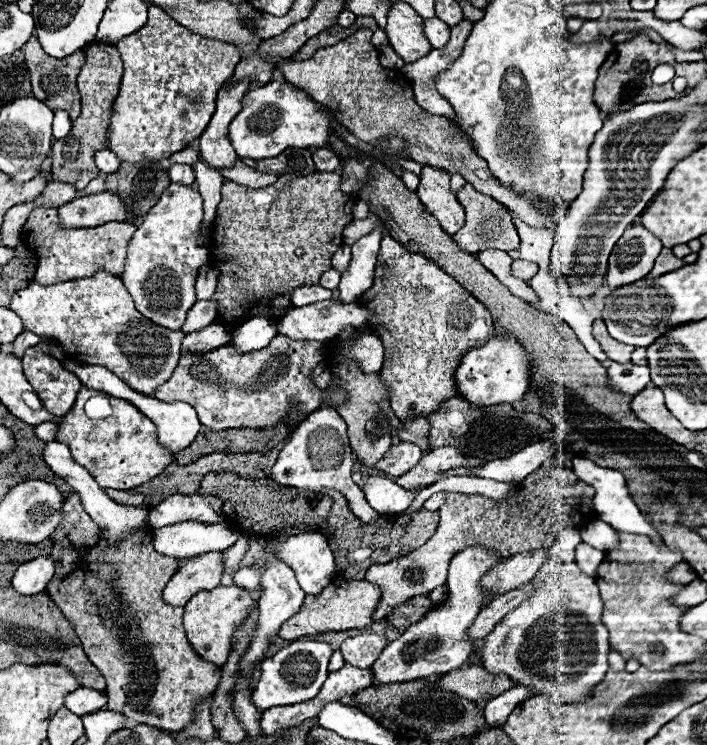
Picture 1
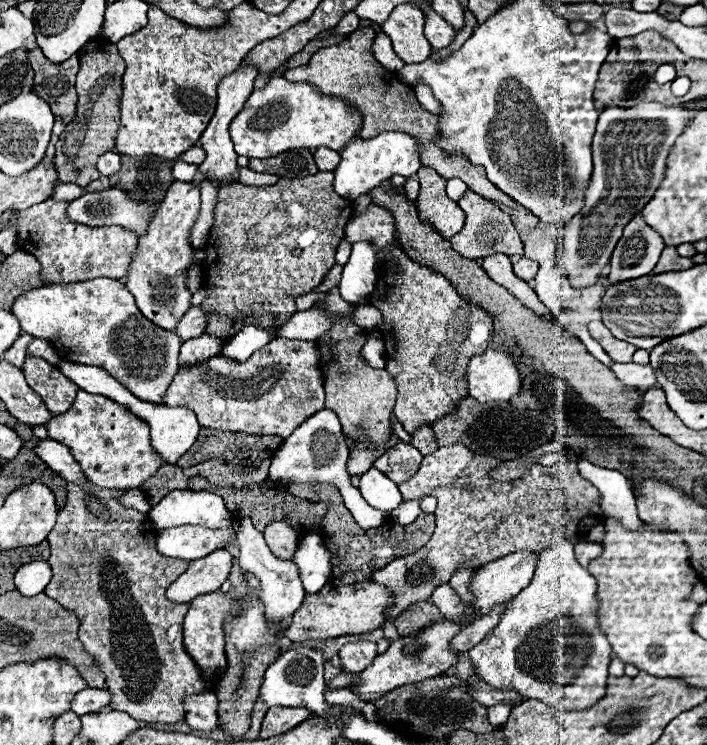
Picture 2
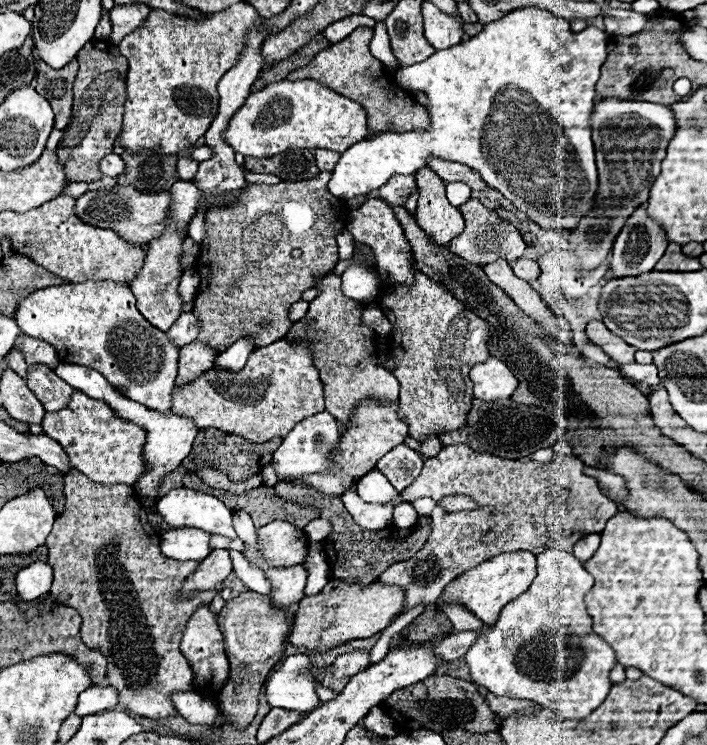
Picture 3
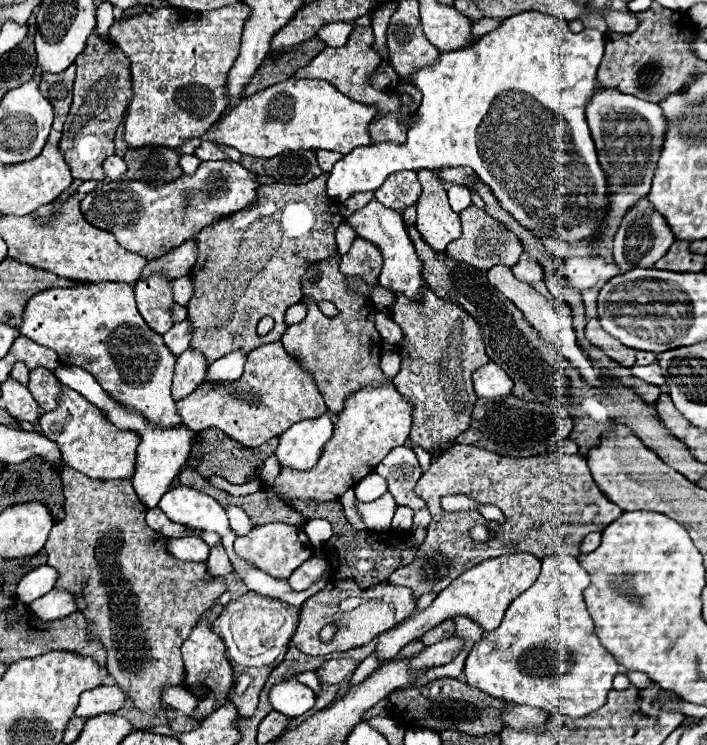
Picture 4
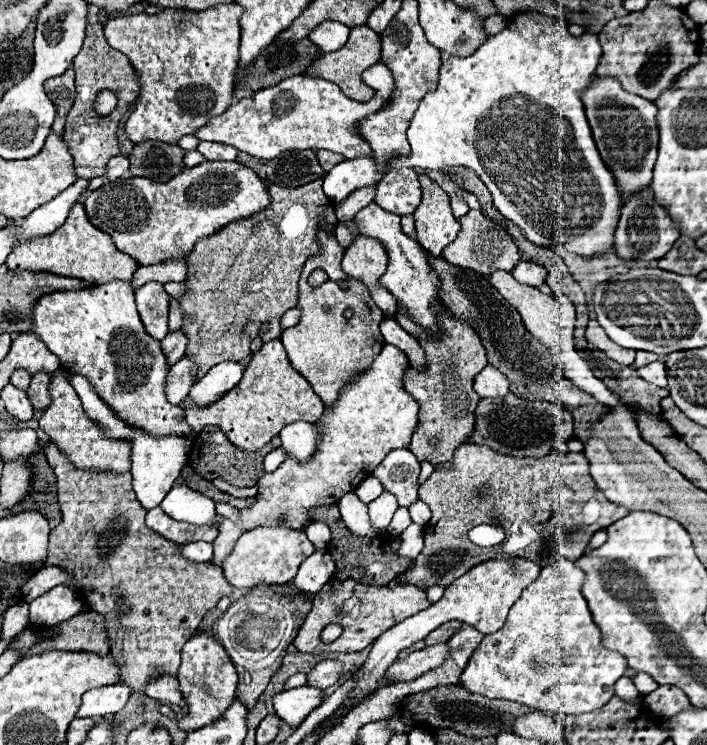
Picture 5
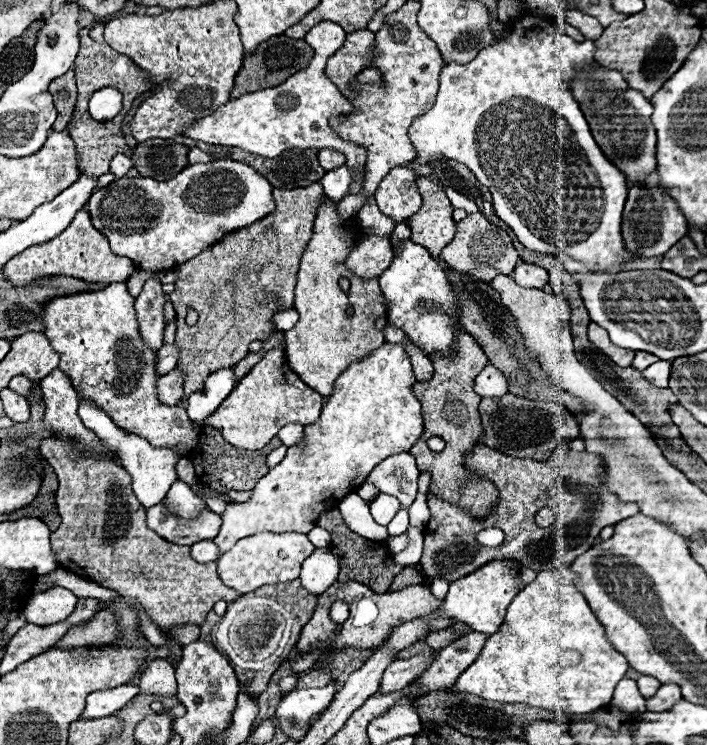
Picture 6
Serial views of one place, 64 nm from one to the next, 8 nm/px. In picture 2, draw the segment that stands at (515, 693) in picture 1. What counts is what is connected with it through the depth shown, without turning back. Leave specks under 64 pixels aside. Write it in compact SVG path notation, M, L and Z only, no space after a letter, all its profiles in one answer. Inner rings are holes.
M498 704L494 708L490 708L490 714L488 714L488 720L492 722L492 726L502 726L506 720L508 720L508 712L512 710L512 706L504 706L504 704Z

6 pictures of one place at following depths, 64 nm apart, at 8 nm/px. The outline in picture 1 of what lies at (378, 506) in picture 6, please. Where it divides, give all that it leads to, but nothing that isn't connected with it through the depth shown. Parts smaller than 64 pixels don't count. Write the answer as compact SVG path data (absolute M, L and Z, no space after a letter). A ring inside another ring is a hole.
M320 408L314 414L310 414L306 420L302 420L296 426L296 430L290 434L290 440L284 444L276 464L272 466L270 478L282 486L294 486L302 490L334 488L344 494L344 498L348 500L348 506L356 512L358 519L374 517L376 520L380 517L380 513L371 508L362 490L352 482L352 464L354 460L352 460L352 450L346 436L344 420L334 408Z

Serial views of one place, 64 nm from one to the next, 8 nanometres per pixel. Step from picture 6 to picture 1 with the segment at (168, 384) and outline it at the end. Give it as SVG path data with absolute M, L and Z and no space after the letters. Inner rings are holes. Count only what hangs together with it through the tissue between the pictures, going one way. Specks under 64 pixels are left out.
M210 324L200 332L192 332L184 336L182 342L182 352L192 352L192 354L204 354L208 350L216 350L224 344L230 342L230 332L224 326Z

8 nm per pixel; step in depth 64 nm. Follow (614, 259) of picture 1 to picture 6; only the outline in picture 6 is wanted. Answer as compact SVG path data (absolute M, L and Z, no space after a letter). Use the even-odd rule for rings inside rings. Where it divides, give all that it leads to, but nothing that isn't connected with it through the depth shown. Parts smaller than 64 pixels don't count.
M650 172L644 180L634 182L628 190L628 200L622 218L622 238L630 252L638 252L642 258L654 258L666 254L676 242L688 234L688 222L680 212L676 200L660 186L658 172Z

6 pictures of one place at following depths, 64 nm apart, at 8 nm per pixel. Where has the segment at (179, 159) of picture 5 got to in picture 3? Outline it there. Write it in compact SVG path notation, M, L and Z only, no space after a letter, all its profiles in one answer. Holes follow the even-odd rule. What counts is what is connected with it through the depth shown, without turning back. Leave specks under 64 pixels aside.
M156 150L124 152L126 162L124 174L120 174L118 184L132 184L144 192L164 192L178 182L176 162L178 154L162 154Z

